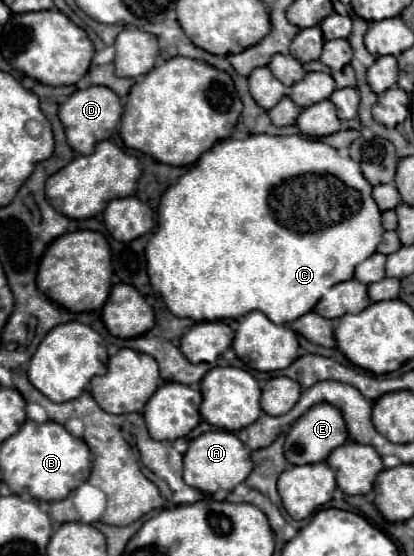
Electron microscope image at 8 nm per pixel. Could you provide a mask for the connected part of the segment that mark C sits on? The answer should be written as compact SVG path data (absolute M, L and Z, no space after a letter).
M251 134L243 140L221 140L211 150L207 150L199 162L183 174L175 186L167 188L161 196L157 210L157 232L151 236L145 258L147 258L147 274L151 286L157 294L161 294L167 308L179 318L191 318L195 322L203 320L223 320L223 318L239 318L247 312L259 310L275 324L287 324L297 320L299 316L311 312L323 292L327 288L351 280L355 266L367 256L371 256L383 236L381 226L381 210L377 208L371 196L371 184L361 174L359 164L355 164L349 156L341 156L333 146L321 140L307 140L301 136L269 136L269 134Z

